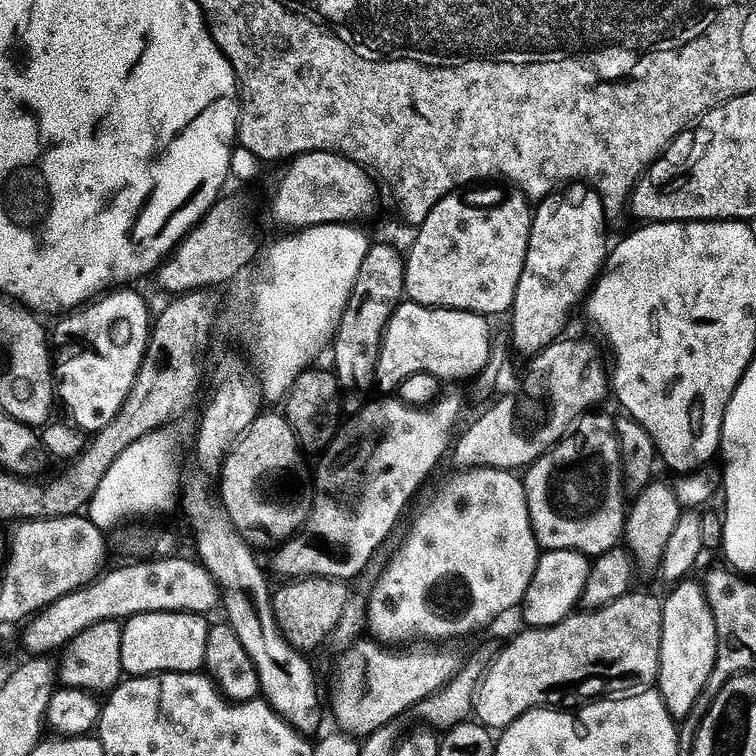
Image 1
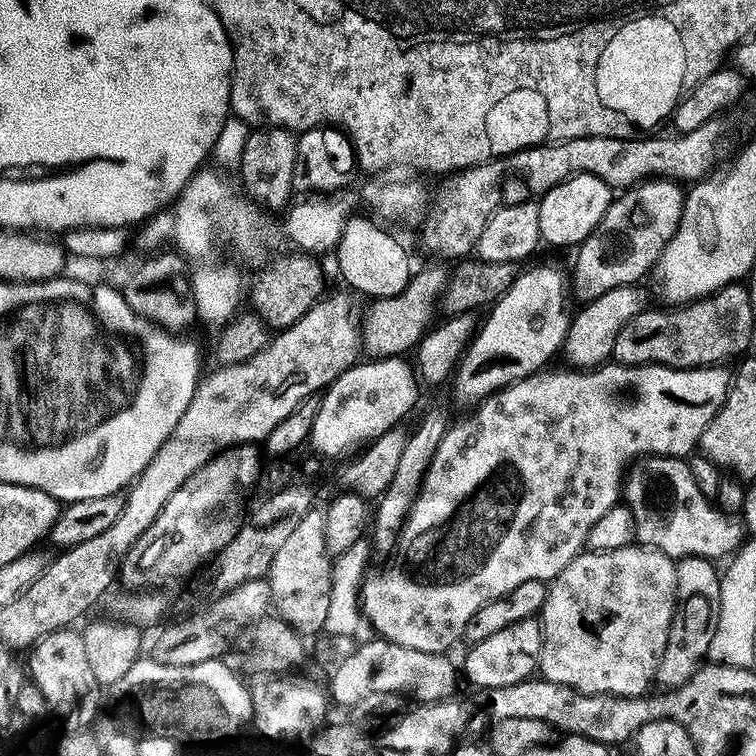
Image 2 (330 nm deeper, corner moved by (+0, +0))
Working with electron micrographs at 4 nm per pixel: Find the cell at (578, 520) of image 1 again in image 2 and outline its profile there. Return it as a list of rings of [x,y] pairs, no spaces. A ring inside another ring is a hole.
[[[654,456],[627,473],[622,500],[636,523],[637,545],[666,554],[677,562],[689,556],[711,562],[727,561],[745,544],[746,529],[739,519],[725,514],[696,486],[683,459]]]

